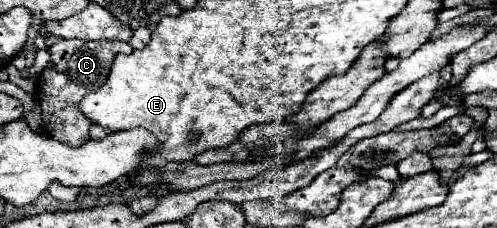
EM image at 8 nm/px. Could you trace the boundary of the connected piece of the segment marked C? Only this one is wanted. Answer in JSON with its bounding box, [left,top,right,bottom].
[37,40,133,146]

